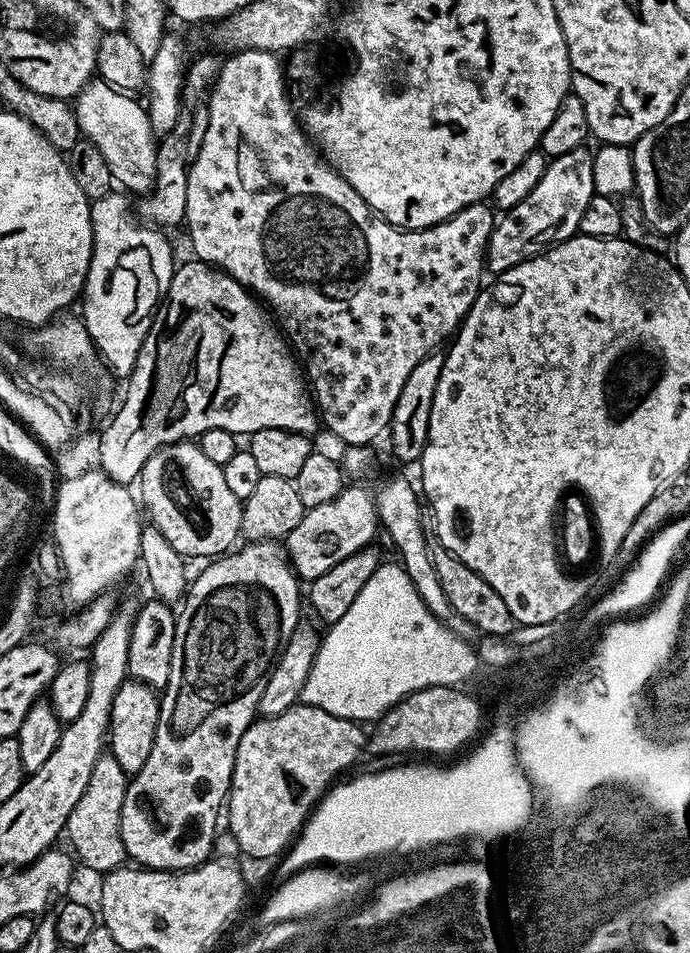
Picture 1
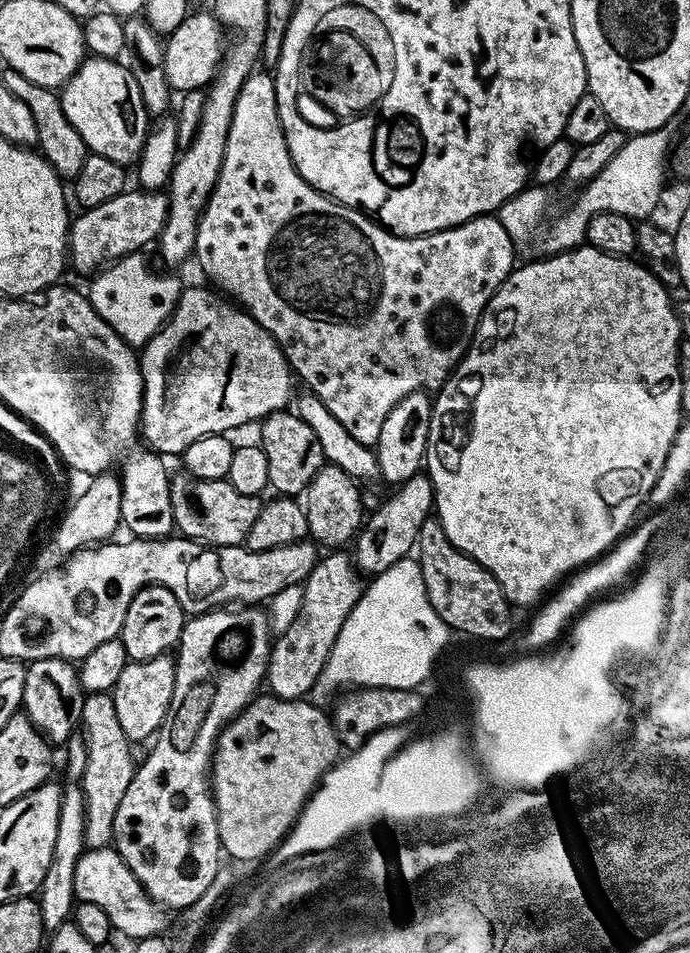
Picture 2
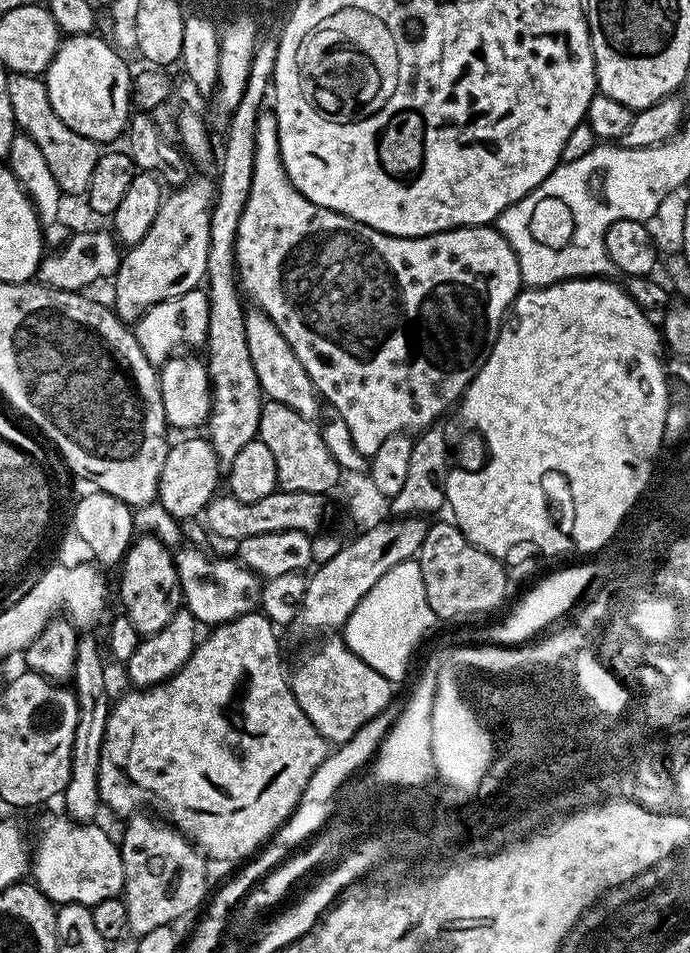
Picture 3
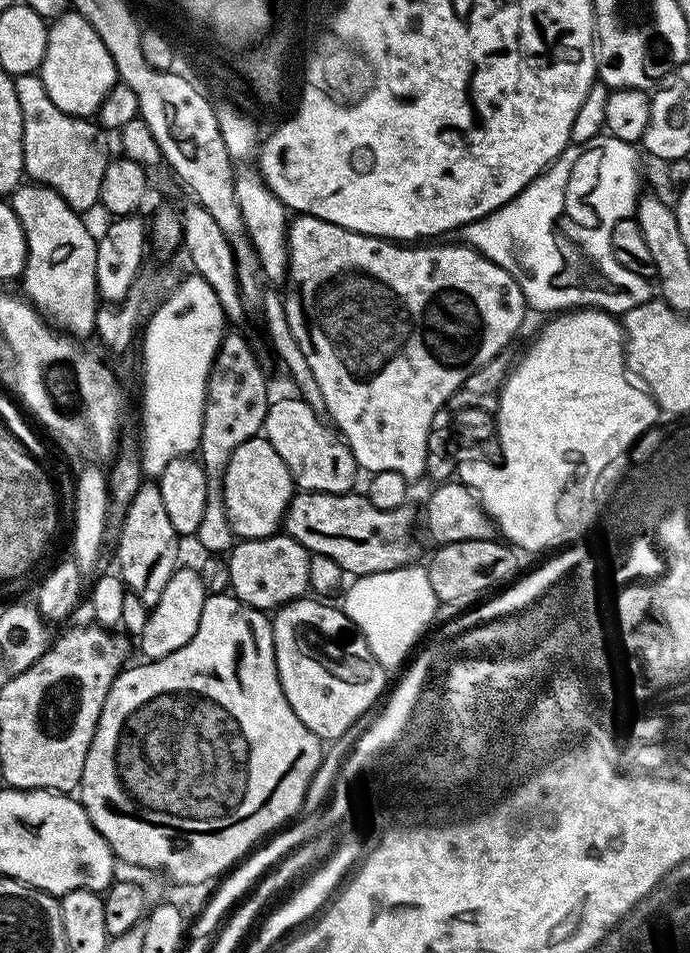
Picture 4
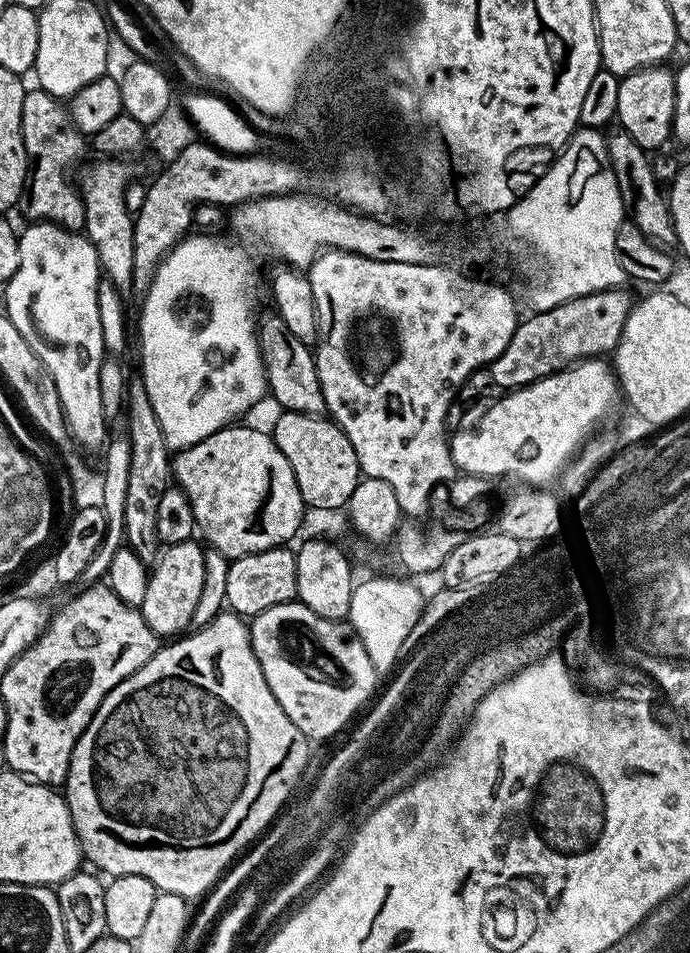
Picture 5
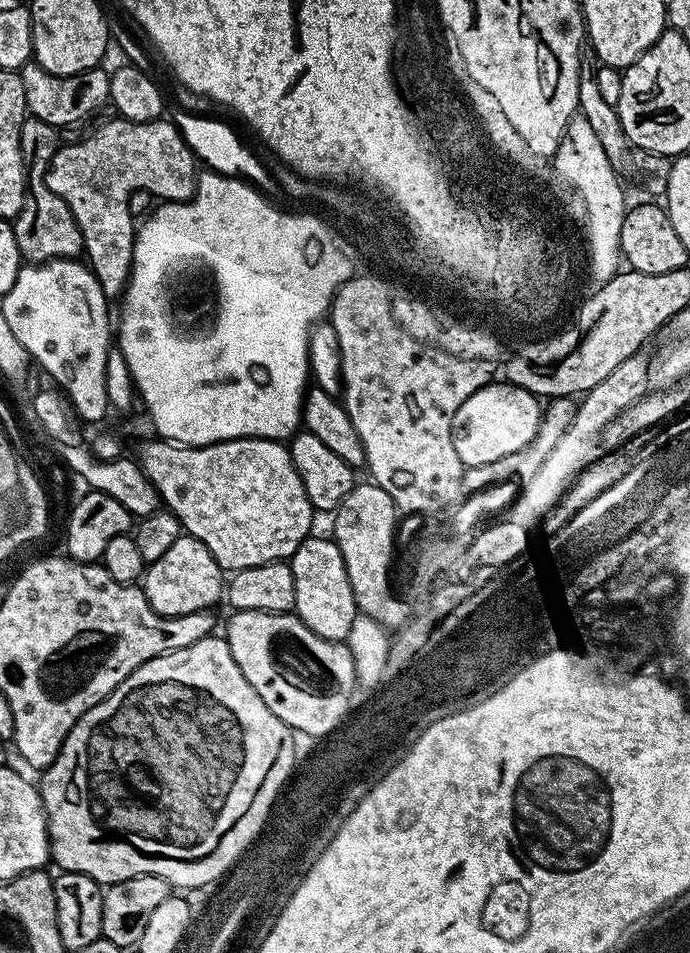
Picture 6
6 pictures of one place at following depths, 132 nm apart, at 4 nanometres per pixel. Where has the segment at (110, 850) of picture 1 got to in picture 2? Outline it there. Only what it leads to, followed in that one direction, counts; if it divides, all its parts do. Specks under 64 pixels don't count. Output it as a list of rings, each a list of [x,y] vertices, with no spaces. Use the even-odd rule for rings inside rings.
[[[92,692],[87,693],[84,698],[81,718],[82,735],[87,746],[86,767],[83,771],[83,778],[80,781],[83,790],[83,798],[86,802],[84,811],[84,843],[88,848],[104,848],[111,845],[113,836],[114,814],[117,813],[118,805],[126,794],[126,787],[133,780],[136,760],[132,758],[132,742],[126,738],[125,731],[119,725],[118,714],[111,693]]]

